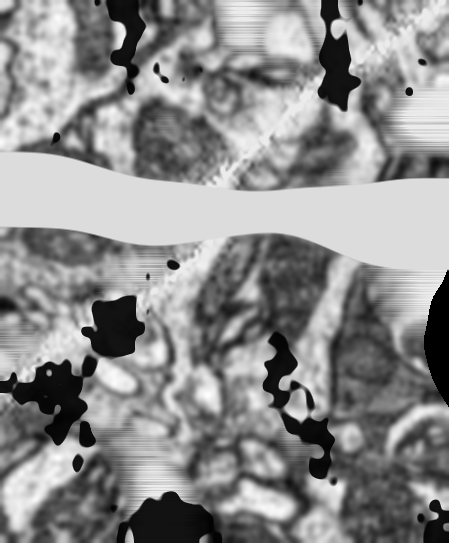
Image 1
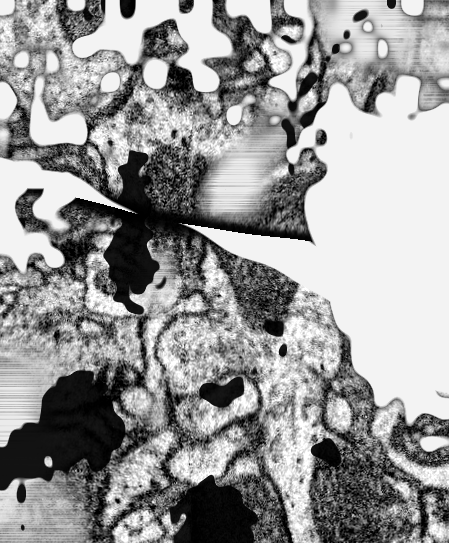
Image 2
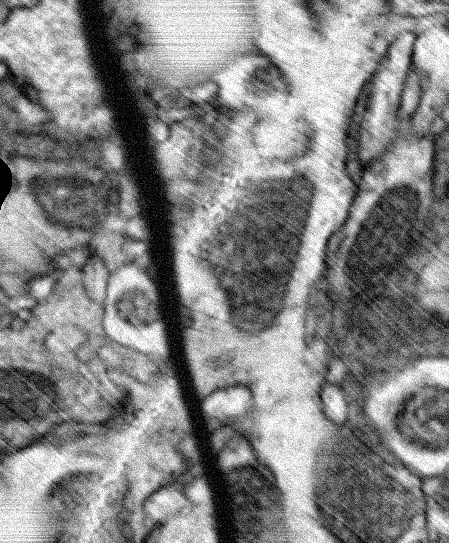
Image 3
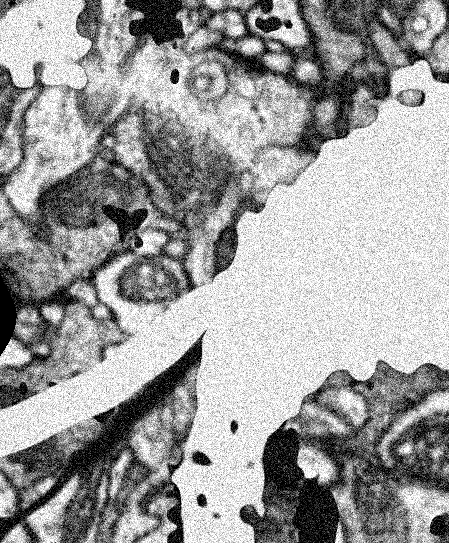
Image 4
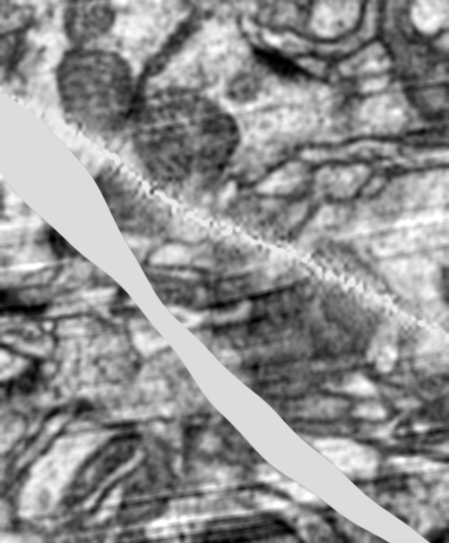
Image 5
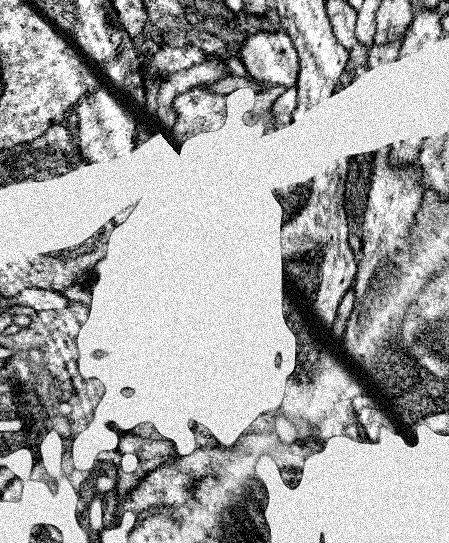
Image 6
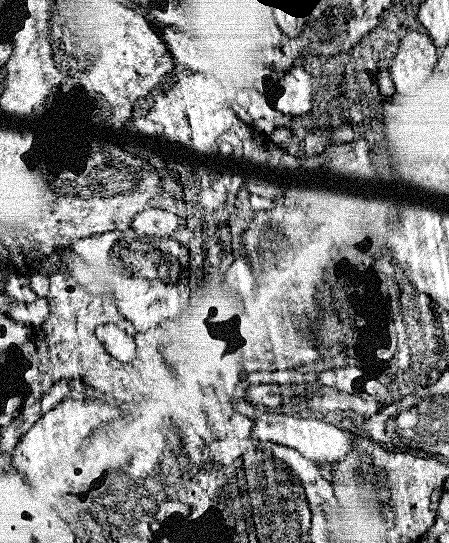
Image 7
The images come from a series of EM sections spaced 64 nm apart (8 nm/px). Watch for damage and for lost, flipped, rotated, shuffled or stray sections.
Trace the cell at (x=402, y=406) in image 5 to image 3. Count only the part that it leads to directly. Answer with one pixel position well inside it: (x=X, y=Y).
(x=335, y=407)

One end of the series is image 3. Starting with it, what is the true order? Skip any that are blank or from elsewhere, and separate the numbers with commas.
3, 2, 6, 1, 4, 7, 5

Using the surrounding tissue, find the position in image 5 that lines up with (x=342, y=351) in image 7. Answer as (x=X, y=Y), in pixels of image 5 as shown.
(x=348, y=360)

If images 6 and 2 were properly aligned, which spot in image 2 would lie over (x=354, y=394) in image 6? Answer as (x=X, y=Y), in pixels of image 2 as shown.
(x=312, y=370)

